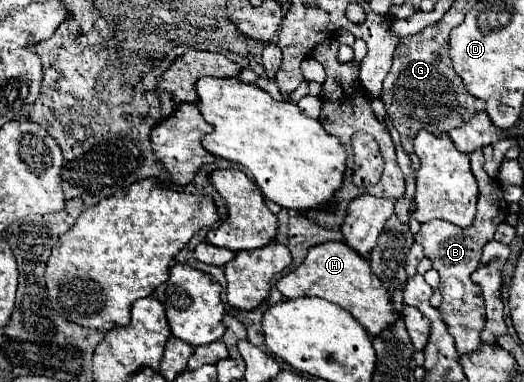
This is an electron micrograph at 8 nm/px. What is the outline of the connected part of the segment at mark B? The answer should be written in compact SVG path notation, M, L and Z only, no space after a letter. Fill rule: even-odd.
M483 151L469 153L471 159L471 171L479 185L479 201L477 201L477 217L473 225L461 229L449 221L429 221L423 223L419 233L415 235L415 241L423 245L425 257L431 261L433 269L439 273L441 283L439 291L443 295L443 303L439 307L441 319L447 325L447 331L453 335L457 351L463 355L467 351L477 351L481 347L481 331L485 325L485 305L481 289L471 281L471 273L477 269L483 245L493 239L495 229L499 223L507 219L507 201L503 199L503 189L497 183L495 177L489 177L483 171Z

